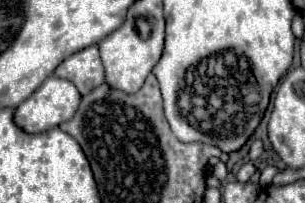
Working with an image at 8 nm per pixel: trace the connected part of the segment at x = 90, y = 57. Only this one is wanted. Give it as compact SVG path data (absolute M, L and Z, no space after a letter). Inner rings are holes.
M97 45L85 47L81 51L73 53L71 57L67 57L55 69L55 75L61 77L61 79L71 81L79 89L81 95L87 95L89 91L93 91L97 85L101 85L105 81Z

